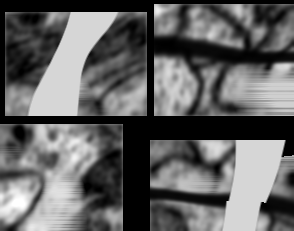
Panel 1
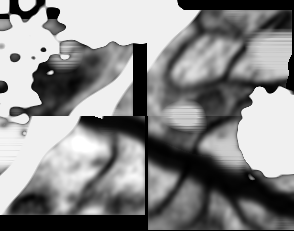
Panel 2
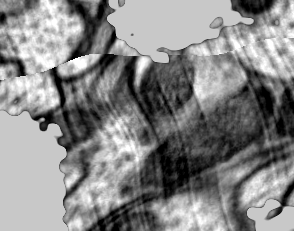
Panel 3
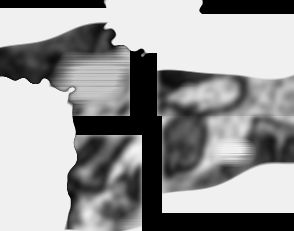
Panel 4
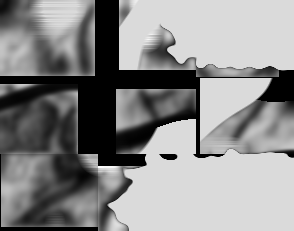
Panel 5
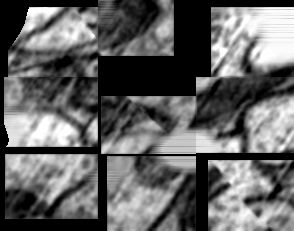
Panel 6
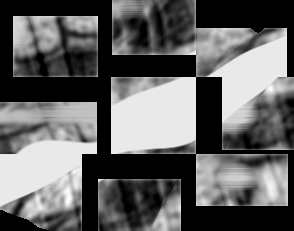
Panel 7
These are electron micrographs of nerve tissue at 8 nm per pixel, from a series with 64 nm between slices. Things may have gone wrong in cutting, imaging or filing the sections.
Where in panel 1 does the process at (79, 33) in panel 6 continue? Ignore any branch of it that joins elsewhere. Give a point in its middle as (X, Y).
(125, 109)

